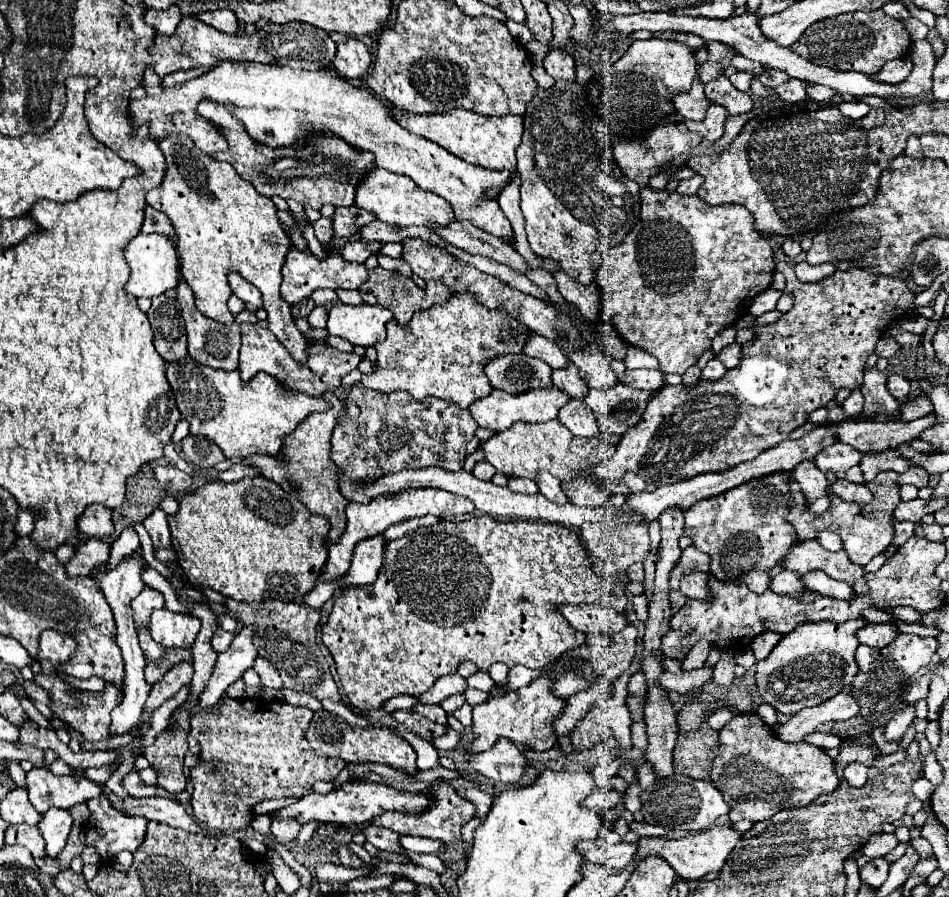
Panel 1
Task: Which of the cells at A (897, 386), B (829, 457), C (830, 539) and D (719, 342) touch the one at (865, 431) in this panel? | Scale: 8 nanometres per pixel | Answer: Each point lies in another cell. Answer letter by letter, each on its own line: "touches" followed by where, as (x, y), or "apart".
A: apart
B: touches (852, 446)
C: apart
D: apart

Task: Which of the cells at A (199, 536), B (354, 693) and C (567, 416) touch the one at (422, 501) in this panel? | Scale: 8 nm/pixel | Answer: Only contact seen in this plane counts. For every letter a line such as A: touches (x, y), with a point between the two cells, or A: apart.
A: touches (324, 563)
B: touches (456, 519)
C: apart

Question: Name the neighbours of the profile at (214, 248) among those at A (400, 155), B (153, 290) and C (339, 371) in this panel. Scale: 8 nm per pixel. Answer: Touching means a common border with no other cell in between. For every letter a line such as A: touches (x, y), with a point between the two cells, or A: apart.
A: touches (189, 137)
B: touches (178, 260)
C: touches (287, 350)

